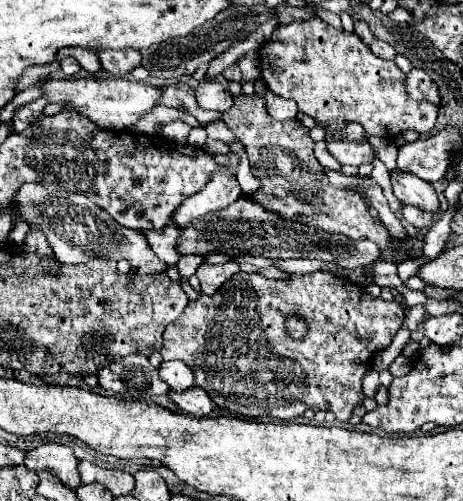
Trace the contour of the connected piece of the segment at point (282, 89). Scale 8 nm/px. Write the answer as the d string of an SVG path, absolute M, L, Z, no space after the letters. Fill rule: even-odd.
M318 17L276 27L270 41L260 47L258 55L266 87L278 97L294 99L302 113L326 125L328 151L342 165L360 167L374 159L368 141L346 143L342 139L340 127L344 121L360 123L366 137L378 135L384 139L392 139L404 129L414 129L424 135L436 125L438 107L408 95L406 75L394 61L380 59L356 33L336 31ZM328 131L334 139L330 139Z

